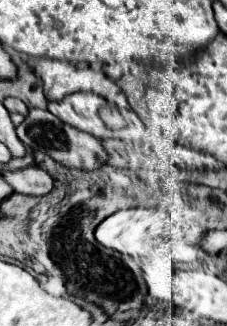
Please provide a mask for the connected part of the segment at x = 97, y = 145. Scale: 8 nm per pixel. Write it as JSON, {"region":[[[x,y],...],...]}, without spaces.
{"region":[[[32,109],[32,113],[16,127],[18,137],[36,151],[44,151],[46,155],[50,155],[54,161],[58,163],[66,163],[68,167],[76,167],[76,169],[96,169],[100,165],[106,163],[108,155],[102,147],[102,143],[92,137],[90,133],[82,133],[66,123],[62,123],[58,117],[54,117],[50,111],[46,109]]]}

